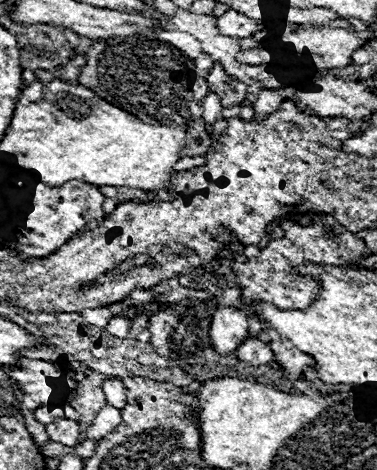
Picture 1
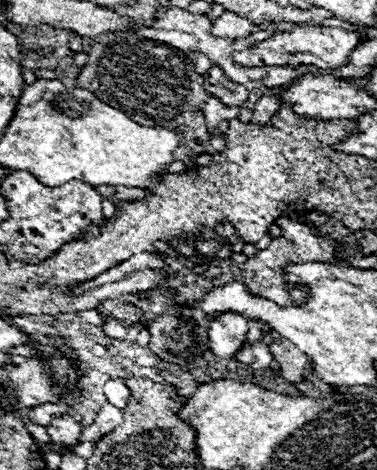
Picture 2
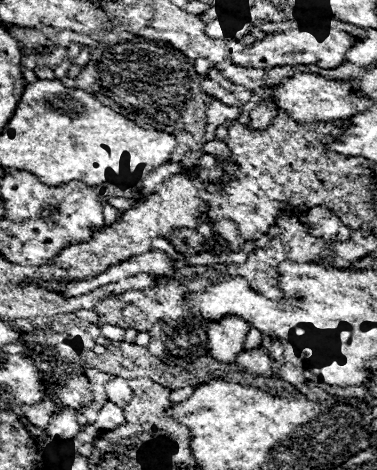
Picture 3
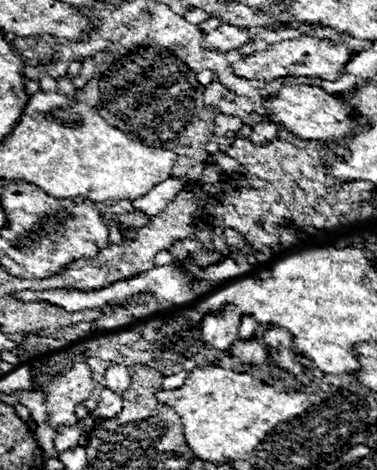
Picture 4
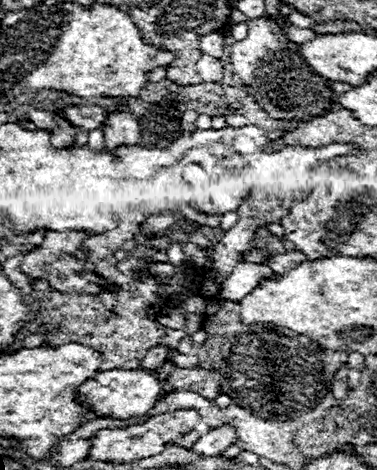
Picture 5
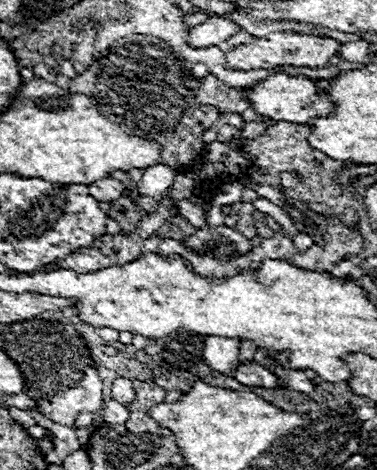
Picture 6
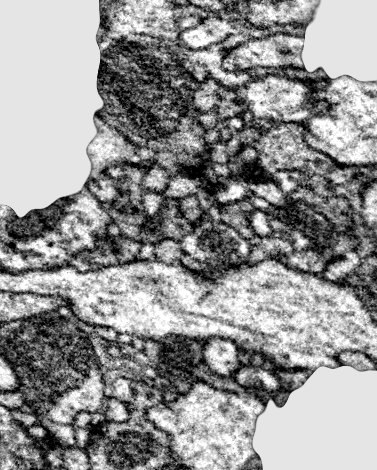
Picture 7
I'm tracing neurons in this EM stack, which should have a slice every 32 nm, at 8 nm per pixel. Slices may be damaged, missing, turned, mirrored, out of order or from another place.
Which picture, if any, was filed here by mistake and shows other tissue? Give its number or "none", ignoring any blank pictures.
none

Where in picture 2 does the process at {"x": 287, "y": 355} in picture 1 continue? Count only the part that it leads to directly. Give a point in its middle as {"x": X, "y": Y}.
{"x": 293, "y": 364}

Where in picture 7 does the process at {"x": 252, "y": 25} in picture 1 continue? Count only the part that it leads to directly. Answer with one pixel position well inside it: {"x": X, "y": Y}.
{"x": 212, "y": 31}

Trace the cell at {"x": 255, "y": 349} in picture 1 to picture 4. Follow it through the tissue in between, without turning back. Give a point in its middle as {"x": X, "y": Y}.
{"x": 251, "y": 351}

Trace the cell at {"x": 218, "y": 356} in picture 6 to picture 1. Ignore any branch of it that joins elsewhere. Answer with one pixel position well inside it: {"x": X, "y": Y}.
{"x": 229, "y": 326}

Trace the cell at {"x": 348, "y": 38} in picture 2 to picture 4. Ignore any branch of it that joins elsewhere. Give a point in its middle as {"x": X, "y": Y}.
{"x": 306, "y": 56}

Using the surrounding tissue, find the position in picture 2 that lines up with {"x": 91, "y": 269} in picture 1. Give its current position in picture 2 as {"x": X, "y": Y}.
{"x": 91, "y": 269}

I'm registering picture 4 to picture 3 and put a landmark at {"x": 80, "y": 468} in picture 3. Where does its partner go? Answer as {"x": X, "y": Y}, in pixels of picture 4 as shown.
{"x": 78, "y": 460}

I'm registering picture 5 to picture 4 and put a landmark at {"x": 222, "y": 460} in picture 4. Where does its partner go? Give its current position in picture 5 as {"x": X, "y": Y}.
{"x": 90, "y": 10}

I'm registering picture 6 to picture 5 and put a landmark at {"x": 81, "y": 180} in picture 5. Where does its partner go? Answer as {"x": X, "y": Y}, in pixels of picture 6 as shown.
{"x": 272, "y": 312}

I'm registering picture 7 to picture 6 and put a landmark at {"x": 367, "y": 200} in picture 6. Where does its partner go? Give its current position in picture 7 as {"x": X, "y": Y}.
{"x": 367, "y": 200}

